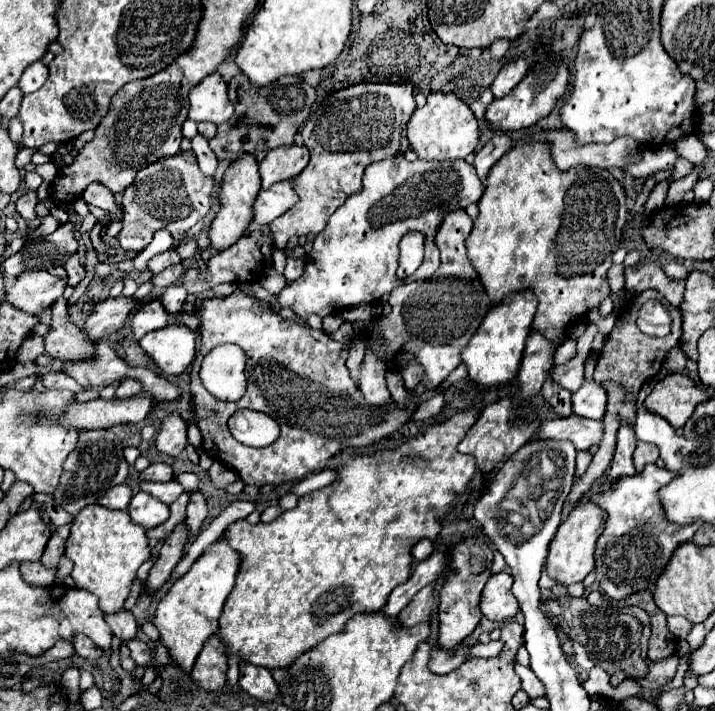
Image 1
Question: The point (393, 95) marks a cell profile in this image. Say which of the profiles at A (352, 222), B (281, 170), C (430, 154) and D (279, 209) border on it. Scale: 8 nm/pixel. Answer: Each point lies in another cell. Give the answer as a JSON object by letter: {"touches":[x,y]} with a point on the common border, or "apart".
{"A":{"touches":[356,192]},"B":{"touches":[307,163]},"C":{"touches":[405,128]},"D":{"touches":[291,207]}}

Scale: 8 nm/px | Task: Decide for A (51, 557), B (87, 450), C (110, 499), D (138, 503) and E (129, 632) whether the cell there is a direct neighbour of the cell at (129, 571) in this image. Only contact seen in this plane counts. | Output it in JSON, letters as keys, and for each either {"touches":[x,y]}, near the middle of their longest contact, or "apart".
{"A":{"touches":[65,540]},"B":{"touches":[85,506]},"C":{"touches":[110,508]},"D":{"touches":[135,522]},"E":{"touches":[113,613]}}

